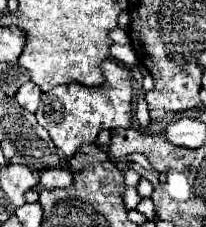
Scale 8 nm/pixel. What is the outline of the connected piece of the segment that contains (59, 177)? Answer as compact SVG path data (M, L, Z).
M62 160L58 168L40 170L40 180L36 188L54 190L54 188L68 188L70 184L72 184L72 170L70 170L70 164Z

